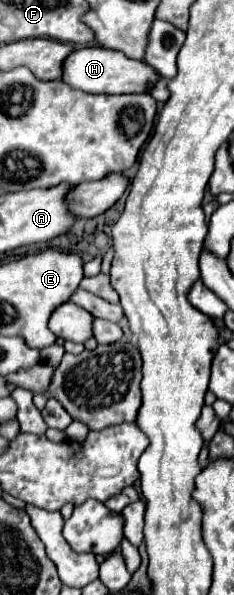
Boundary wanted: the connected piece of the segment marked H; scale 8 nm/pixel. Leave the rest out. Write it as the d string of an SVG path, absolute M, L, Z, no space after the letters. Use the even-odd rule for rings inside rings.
M83 47L75 49L63 61L63 81L73 89L87 91L87 93L141 93L149 89L149 83L157 79L157 71L147 63L133 61L119 51L105 49L105 47Z

